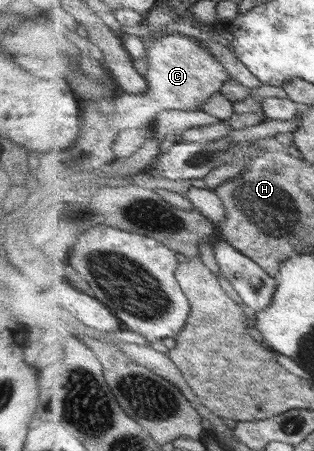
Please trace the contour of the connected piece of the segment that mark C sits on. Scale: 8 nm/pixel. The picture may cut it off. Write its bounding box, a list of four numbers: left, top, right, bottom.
[106,34,232,133]

